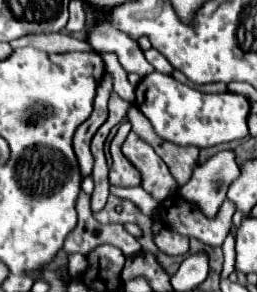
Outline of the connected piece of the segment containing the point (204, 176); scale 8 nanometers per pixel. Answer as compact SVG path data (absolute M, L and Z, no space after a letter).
M219 151L207 163L197 165L189 183L179 187L179 197L195 203L205 217L217 217L229 185L239 177L235 151Z

